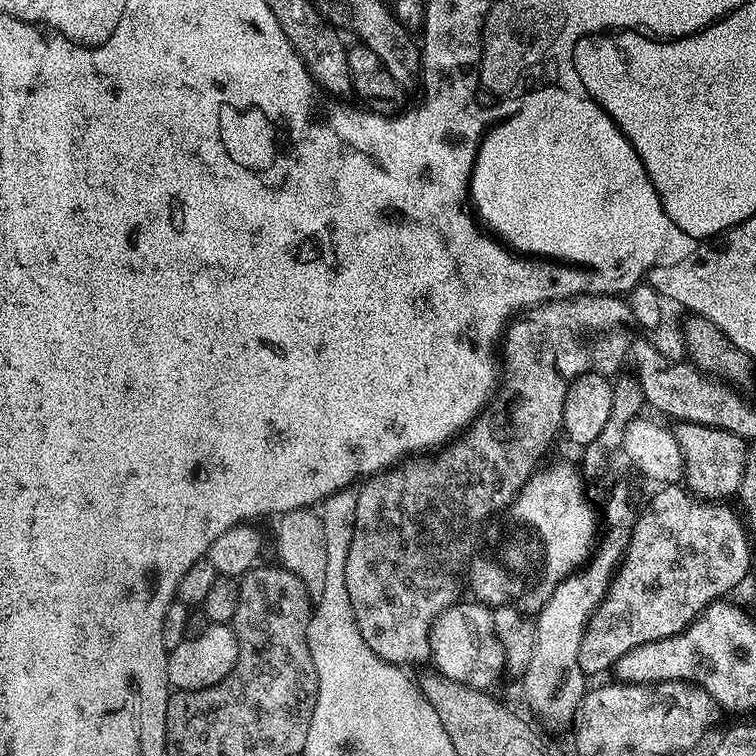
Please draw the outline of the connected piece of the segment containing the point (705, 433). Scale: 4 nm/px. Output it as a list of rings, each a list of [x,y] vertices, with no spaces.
[[[681,423],[675,433],[684,459],[683,483],[692,496],[702,501],[724,502],[740,491],[749,445],[738,434],[705,424]]]

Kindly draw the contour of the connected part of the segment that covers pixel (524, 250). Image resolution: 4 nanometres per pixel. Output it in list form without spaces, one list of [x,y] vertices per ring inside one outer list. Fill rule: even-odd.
[[[540,92],[538,95],[532,96],[532,100],[528,100],[528,108],[522,110],[516,108],[512,114],[512,120],[502,121],[497,128],[489,127],[484,133],[484,139],[480,142],[476,164],[472,168],[470,185],[470,200],[474,205],[475,215],[509,249],[515,250],[517,253],[527,254],[532,258],[551,258],[570,264],[579,264],[580,267],[589,269],[593,273],[620,271],[622,275],[631,277],[638,270],[638,266],[644,263],[646,247],[653,244],[657,245],[664,240],[662,232],[664,220],[659,216],[658,206],[654,205],[656,193],[654,186],[647,178],[624,180],[624,175],[628,172],[627,160],[631,161],[636,155],[634,146],[620,133],[620,127],[610,120],[595,102],[584,104],[584,100],[576,100],[576,96],[564,96],[564,92]],[[551,168],[554,175],[560,176],[560,180],[524,180],[524,172],[548,172]]]

